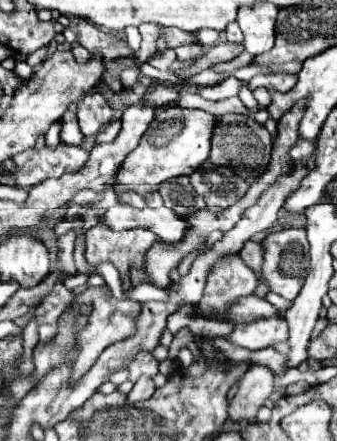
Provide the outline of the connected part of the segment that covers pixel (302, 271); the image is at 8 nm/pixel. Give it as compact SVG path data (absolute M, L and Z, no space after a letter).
M284 228L284 230L272 232L264 240L264 248L266 248L266 252L264 252L262 276L270 284L270 290L284 296L284 298L288 298L288 300L294 300L298 296L300 288L304 286L308 266L310 266L308 240L306 240L304 228Z

